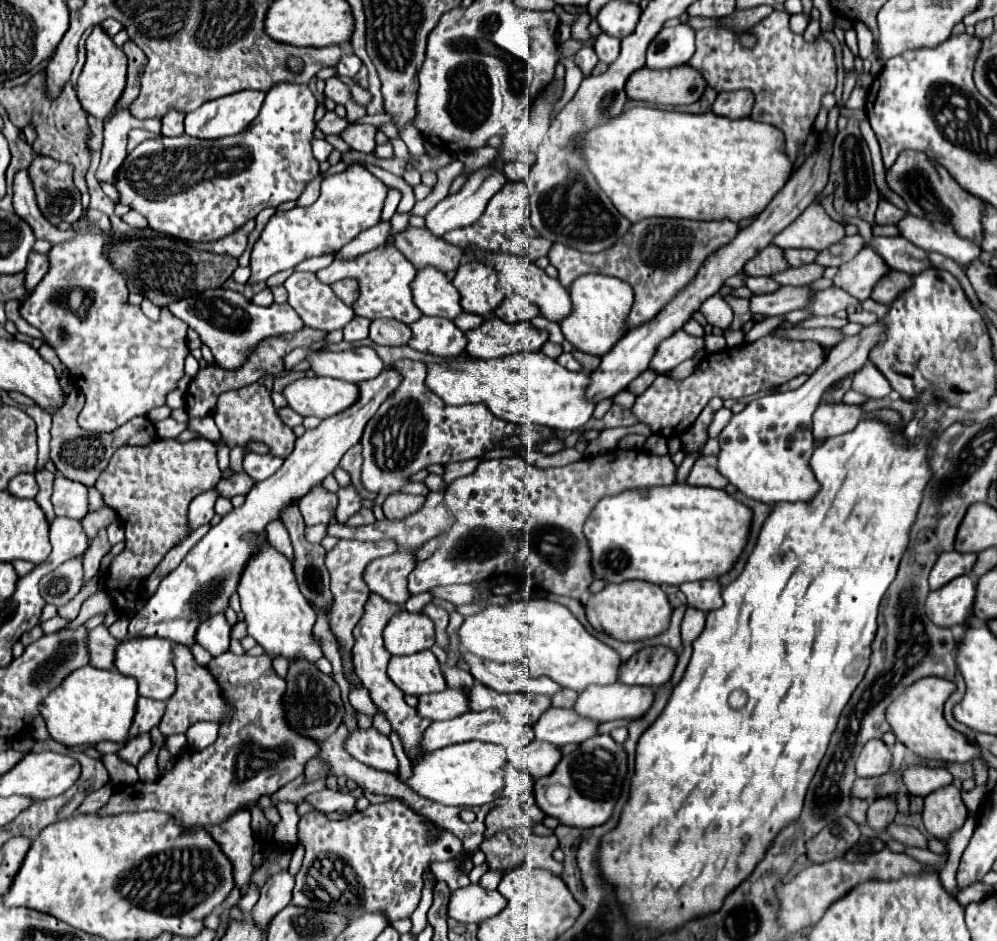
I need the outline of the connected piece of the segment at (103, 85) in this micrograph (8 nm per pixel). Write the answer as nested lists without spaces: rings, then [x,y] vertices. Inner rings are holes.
[[[95,27],[87,39],[87,61],[83,65],[83,71],[81,71],[77,87],[75,87],[81,107],[97,119],[109,117],[111,109],[117,105],[119,97],[123,95],[125,77],[127,77],[127,57],[123,53],[123,49],[117,47],[113,43],[113,39],[101,27]]]

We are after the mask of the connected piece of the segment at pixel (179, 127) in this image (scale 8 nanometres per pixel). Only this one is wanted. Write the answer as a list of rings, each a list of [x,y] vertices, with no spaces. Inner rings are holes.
[[[175,111],[167,113],[167,115],[161,119],[161,123],[163,123],[161,133],[163,133],[163,135],[167,135],[167,137],[183,135],[183,119],[185,119],[185,115],[183,115],[183,113],[175,113]]]

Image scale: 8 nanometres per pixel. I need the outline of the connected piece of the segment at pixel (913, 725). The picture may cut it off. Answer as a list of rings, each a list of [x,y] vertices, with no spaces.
[[[923,677],[909,685],[889,707],[887,707],[887,723],[895,733],[897,741],[901,741],[913,755],[935,759],[935,761],[955,761],[967,763],[973,757],[979,757],[977,747],[969,747],[967,739],[949,727],[943,717],[943,705],[949,695],[955,691],[955,683],[941,679],[941,677]]]

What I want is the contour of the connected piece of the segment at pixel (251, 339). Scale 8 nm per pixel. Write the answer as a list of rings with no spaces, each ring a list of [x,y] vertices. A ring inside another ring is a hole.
[[[207,289],[195,297],[187,297],[187,299],[171,303],[169,311],[199,333],[201,341],[213,351],[215,361],[225,369],[235,369],[243,365],[251,349],[255,349],[255,345],[261,339],[279,335],[279,333],[293,333],[303,327],[301,317],[291,309],[291,305],[273,303],[271,307],[257,307],[254,303],[244,299],[243,295],[231,289],[221,289],[221,293],[219,289]],[[235,316],[238,317],[236,318],[236,329]]]

